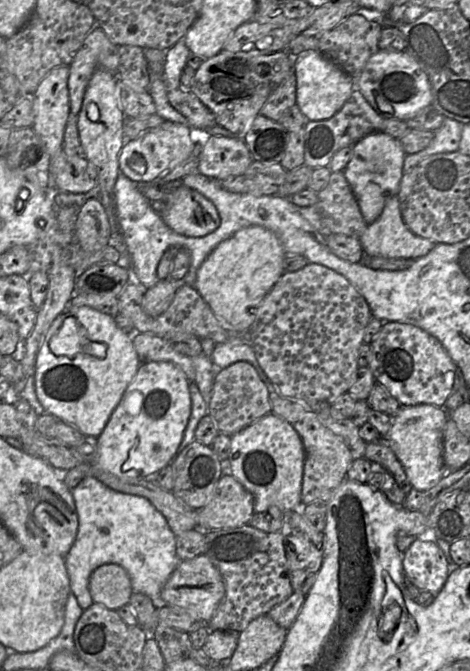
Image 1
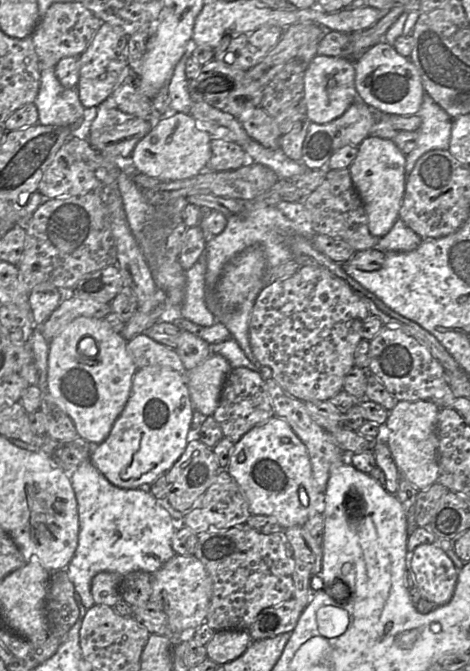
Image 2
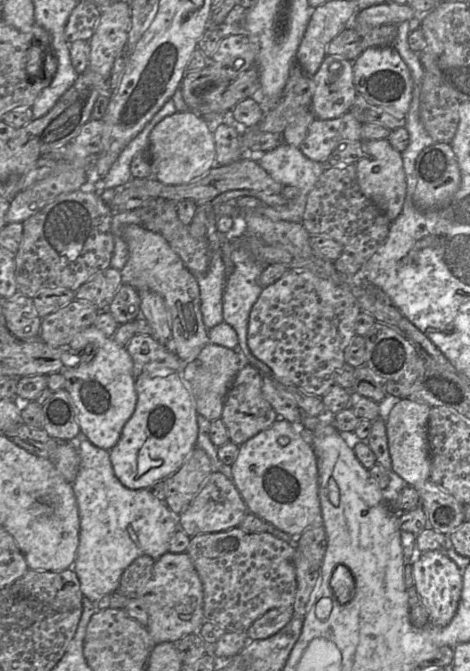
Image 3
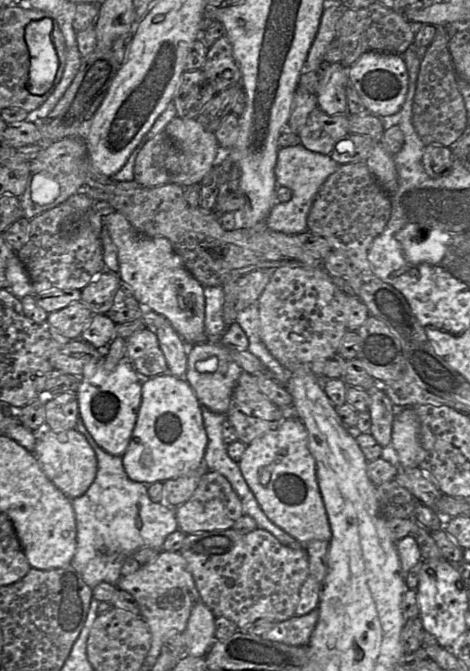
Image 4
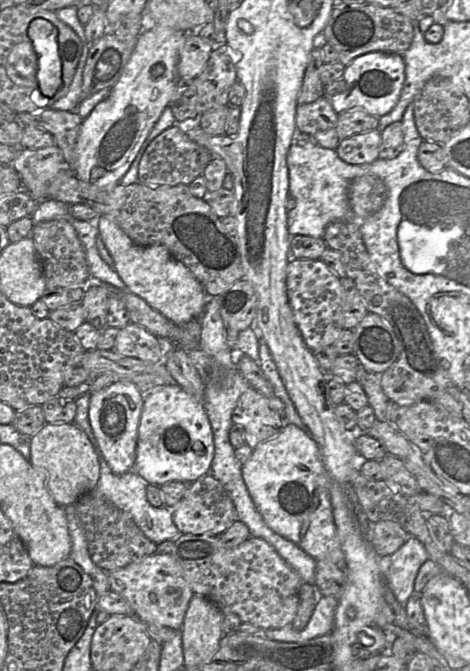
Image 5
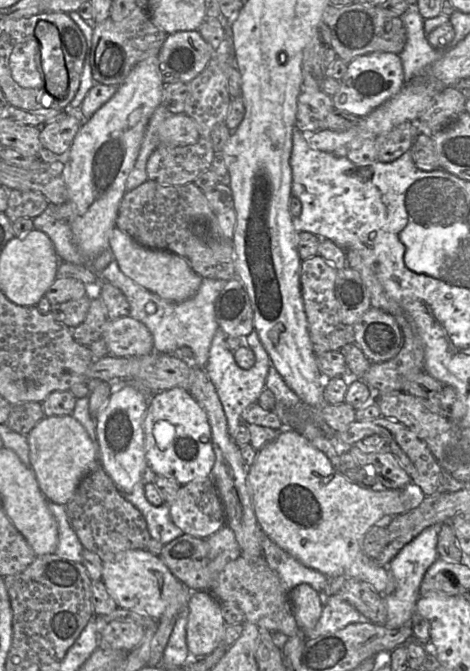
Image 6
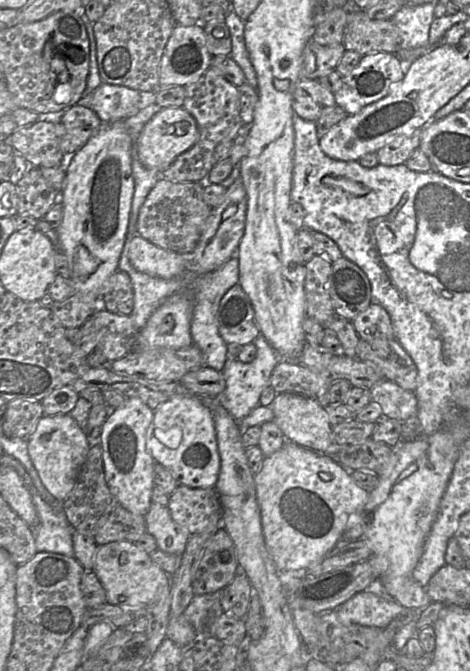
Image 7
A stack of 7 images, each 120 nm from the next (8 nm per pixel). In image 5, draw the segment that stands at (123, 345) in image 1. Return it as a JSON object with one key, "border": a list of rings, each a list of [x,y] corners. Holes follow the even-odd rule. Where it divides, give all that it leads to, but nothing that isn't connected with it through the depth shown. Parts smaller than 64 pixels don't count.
{"border":[[[118,380],[96,393],[91,393],[89,422],[106,462],[116,475],[133,470],[144,396],[134,383],[125,380]]]}

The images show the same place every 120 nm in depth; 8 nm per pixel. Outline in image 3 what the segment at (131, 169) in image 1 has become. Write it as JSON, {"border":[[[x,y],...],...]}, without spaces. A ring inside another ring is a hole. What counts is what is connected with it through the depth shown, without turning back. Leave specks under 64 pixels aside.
{"border":[[[188,110],[161,120],[150,132],[147,152],[153,178],[167,185],[187,184],[216,165],[214,134],[201,115]]]}

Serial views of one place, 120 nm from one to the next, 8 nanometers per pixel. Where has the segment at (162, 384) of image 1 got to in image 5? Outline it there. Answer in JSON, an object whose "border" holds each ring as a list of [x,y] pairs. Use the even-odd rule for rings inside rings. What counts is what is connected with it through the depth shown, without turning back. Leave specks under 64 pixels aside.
{"border":[[[176,383],[143,394],[144,406],[139,420],[133,470],[147,483],[159,487],[171,481],[192,483],[210,474],[214,441],[202,401]]]}

